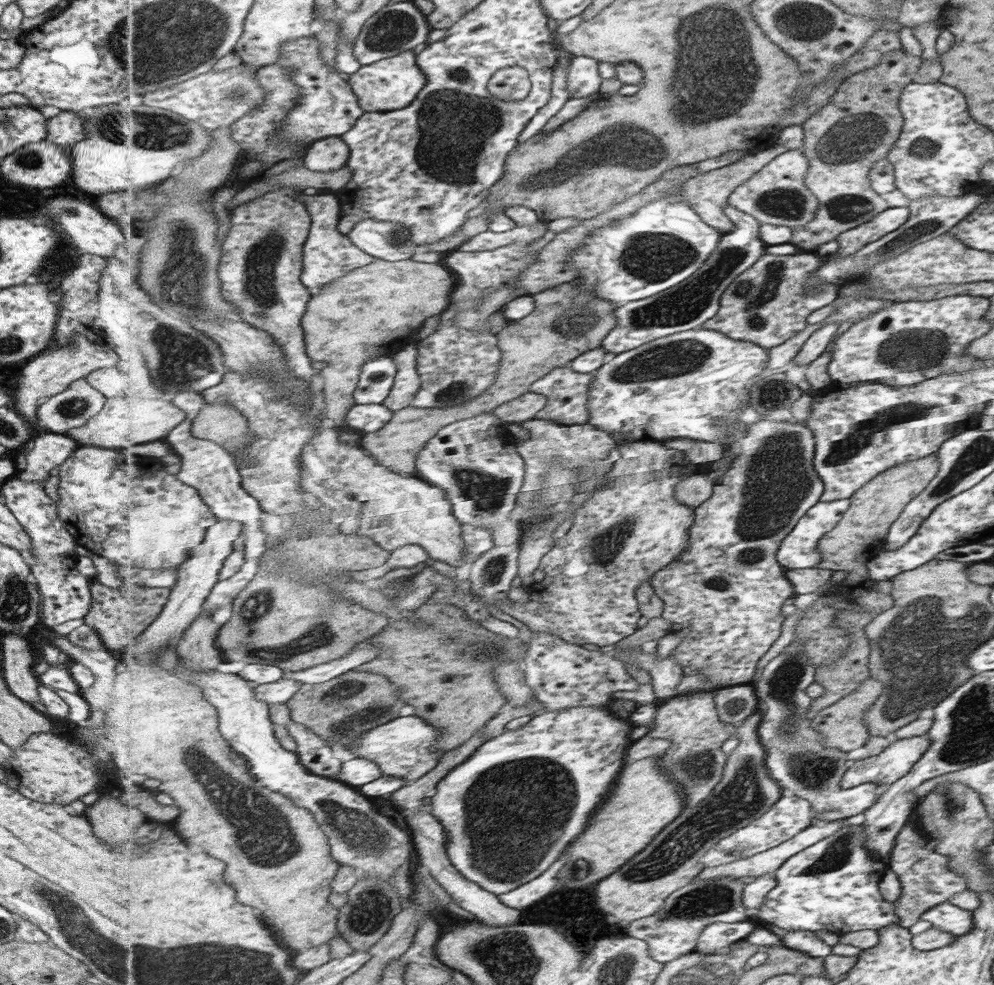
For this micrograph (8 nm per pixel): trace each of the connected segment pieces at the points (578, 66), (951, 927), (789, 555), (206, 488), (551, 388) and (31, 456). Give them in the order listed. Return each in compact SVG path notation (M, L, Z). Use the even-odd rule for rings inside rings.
M587 56L574 57L569 65L569 95L573 98L586 98L599 94L603 84L600 63Z
M941 902L926 910L919 919L927 920L933 927L953 933L957 937L970 931L971 915L971 912L967 910L958 908L948 902Z
M848 499L816 503L817 506L796 523L797 530L784 539L778 551L778 561L788 570L820 566L821 556L815 550L817 540L837 525L837 520L849 506Z
M180 392L179 395L172 396L170 399L188 414L187 420L181 422L177 428L173 428L165 438L172 453L180 458L181 468L177 473L178 478L181 482L200 491L200 495L218 520L239 522L243 526L241 534L247 538L249 532L252 535L252 531L261 528L259 514L261 514L262 507L260 502L251 496L242 485L243 477L236 463L236 457L215 442L192 436L192 422L205 404L203 396L195 392Z
M569 365L554 368L553 372L546 374L540 378L529 390L537 394L544 394L548 398L548 403L543 410L537 413L536 418L543 420L552 420L557 424L565 426L575 426L577 424L585 424L590 419L588 402L590 386L594 379L594 373L581 374L573 370Z
M41 431L19 456L20 473L15 477L39 481L43 487L49 477L49 470L57 468L77 446L77 442L65 434Z

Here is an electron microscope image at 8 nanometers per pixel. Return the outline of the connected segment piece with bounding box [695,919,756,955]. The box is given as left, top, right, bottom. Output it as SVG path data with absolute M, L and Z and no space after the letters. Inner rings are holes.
M752 919L732 923L712 922L701 933L695 951L706 955L717 954L721 948L727 948L733 943L746 939L755 929Z

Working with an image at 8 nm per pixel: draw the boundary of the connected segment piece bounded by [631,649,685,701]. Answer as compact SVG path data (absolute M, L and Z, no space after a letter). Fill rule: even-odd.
M633 650L633 658L637 659L642 668L651 675L651 685L656 701L670 700L676 694L676 686L681 684L684 670L676 663L673 652L663 660L654 654L643 654L642 651Z

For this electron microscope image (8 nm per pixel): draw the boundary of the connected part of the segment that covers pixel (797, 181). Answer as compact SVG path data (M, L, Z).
M802 149L787 150L765 166L760 173L741 187L728 199L729 204L747 214L752 214L762 224L788 226L790 229L809 222L814 217L818 200L805 186L804 177L808 168L808 158Z

